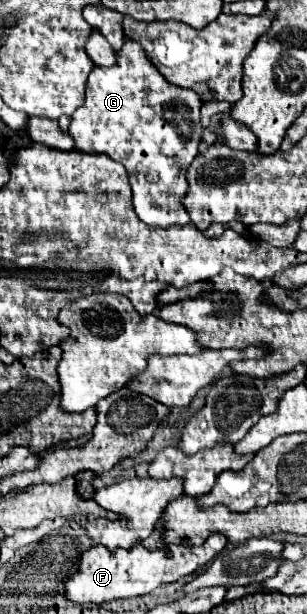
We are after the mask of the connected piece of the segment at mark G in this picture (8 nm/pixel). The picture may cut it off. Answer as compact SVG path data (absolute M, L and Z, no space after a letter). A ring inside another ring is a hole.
M126 39L118 51L116 65L96 65L92 69L86 83L86 101L78 111L74 111L68 131L76 141L76 151L104 153L126 167L132 187L132 205L140 221L162 229L172 225L184 226L190 223L190 217L182 207L182 195L186 193L186 167L192 163L194 155L198 155L200 147L200 105L202 101L194 91L166 83L160 71L146 59L140 45Z

